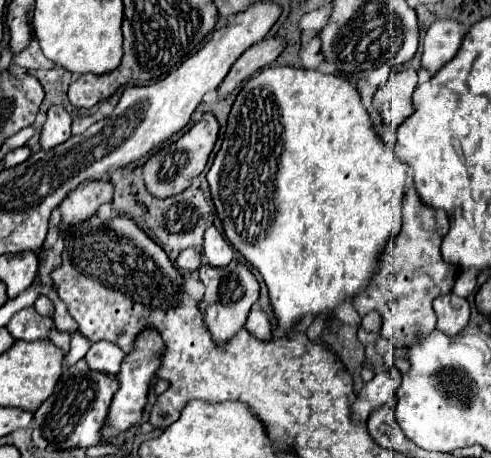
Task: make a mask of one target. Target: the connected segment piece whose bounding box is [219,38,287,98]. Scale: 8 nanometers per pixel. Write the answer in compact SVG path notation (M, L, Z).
M267 38L243 52L243 56L239 56L239 60L235 62L235 68L231 68L231 72L227 74L227 80L219 84L219 96L225 98L229 92L239 88L239 84L243 84L251 74L255 74L255 70L271 64L285 50L285 46L287 42L283 38Z

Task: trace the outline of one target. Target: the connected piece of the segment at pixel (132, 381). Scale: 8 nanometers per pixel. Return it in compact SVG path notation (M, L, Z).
M145 330L137 340L135 350L125 356L125 360L121 364L121 372L117 374L119 390L113 396L109 416L107 416L107 424L103 428L103 438L115 438L117 434L129 430L133 424L137 424L141 420L141 412L143 412L143 406L147 402L149 382L155 376L155 368L159 368L159 356L161 354L163 354L161 336L155 330Z

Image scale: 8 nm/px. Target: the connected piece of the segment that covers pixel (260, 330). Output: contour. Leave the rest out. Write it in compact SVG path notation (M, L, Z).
M255 304L255 306L251 308L245 328L251 330L255 336L259 336L259 340L269 340L269 338L271 338L271 324L269 324L269 318L267 318L267 314L259 308L259 304Z

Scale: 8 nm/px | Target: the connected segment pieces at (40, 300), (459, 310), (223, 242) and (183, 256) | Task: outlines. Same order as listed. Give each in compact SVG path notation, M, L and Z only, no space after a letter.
M40 295L34 303L35 310L45 317L53 317L54 314L54 305L51 300L45 296Z
M451 294L437 296L433 300L433 310L437 314L437 328L447 336L459 334L469 322L469 304L465 298Z
M211 226L205 232L203 254L207 258L207 264L227 266L233 260L233 246L227 242L227 238L215 226Z
M185 248L183 252L179 252L175 264L177 264L181 270L193 272L193 270L197 270L197 268L201 266L201 262L203 262L203 254L201 254L199 250L195 250L195 248Z

